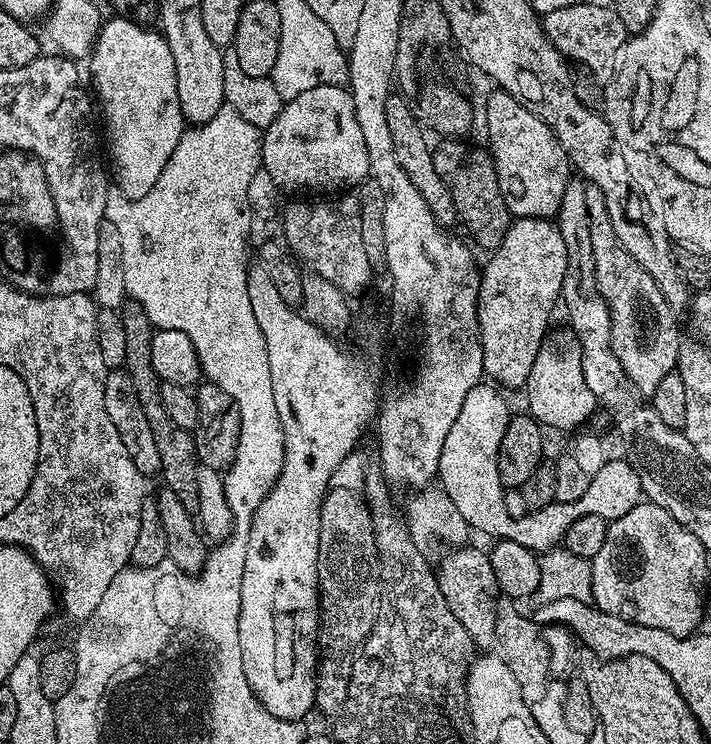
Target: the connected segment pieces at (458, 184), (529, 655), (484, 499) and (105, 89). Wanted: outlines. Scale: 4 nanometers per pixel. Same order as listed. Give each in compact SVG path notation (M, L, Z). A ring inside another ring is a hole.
M444 138L440 145L432 148L434 170L438 170L438 178L446 182L450 190L450 198L456 207L456 216L464 219L468 232L472 235L471 243L477 249L488 248L494 250L502 246L502 238L506 238L506 230L513 222L513 215L509 212L506 202L502 198L502 190L498 186L496 161L487 151L471 148L460 138Z
M456 546L439 557L440 568L438 566L436 572L438 586L450 610L454 610L458 622L470 634L473 645L485 655L499 658L510 670L514 682L524 680L524 684L528 684L528 692L521 693L520 700L523 707L529 708L534 698L542 698L544 693L544 664L540 664L540 660L544 660L544 647L540 640L536 640L536 622L518 612L519 607L501 593L489 553L472 547Z
M481 386L466 394L466 402L454 426L450 426L438 473L441 481L448 480L442 484L443 491L454 502L458 514L466 518L469 529L477 534L483 534L487 528L504 528L504 516L510 511L508 504L500 504L502 485L496 469L498 446L502 434L506 434L510 411L507 402L499 396L501 393L492 388Z
M116 14L113 17L113 20L108 18L103 21L101 30L96 38L96 44L91 48L92 80L96 83L94 96L98 101L99 111L100 108L104 111L104 128L108 131L108 152L112 155L113 166L116 167L116 180L114 176L115 187L116 184L120 187L117 188L119 195L125 196L128 200L137 200L146 194L150 194L154 182L158 182L158 174L162 174L166 162L170 162L170 154L174 154L174 146L178 146L178 142L186 130L186 121L182 114L182 106L178 102L178 78L174 70L174 54L170 54L170 46L168 41L165 40L163 32L152 26L137 24L135 20L130 20L126 16Z

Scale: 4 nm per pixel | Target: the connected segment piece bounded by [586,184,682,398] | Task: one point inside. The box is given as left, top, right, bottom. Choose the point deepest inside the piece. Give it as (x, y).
(645, 338)

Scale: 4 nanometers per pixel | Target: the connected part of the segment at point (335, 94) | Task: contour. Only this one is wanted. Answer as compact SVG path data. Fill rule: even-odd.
M320 85L287 101L281 107L278 118L263 129L260 158L263 171L268 172L285 193L336 194L339 188L352 190L355 184L367 181L370 158L366 158L366 141L362 138L362 129L358 127L358 114L354 114L351 92L344 86Z

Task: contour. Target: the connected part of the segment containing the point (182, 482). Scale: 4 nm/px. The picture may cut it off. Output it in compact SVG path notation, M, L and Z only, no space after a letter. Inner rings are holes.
M135 302L125 303L122 315L126 326L126 362L124 368L132 375L134 390L138 390L142 410L146 410L146 422L150 422L150 430L154 434L154 443L158 446L160 472L162 477L164 476L163 483L170 490L174 490L174 494L178 494L178 498L182 498L182 506L186 506L188 512L199 513L196 442L185 429L179 428L174 422L170 422L170 414L166 414L166 406L162 406L162 398L160 397L162 382L150 360L154 331L152 323L148 320L144 309Z

